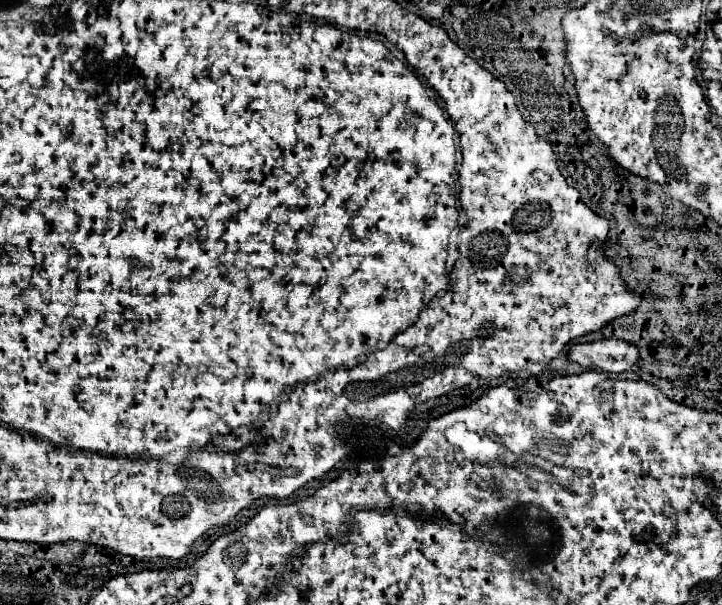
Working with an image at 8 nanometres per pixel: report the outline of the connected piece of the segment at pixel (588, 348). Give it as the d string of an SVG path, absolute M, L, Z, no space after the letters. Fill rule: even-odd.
M609 338L589 344L575 344L569 350L569 358L581 366L595 366L603 372L631 370L639 360L639 348L631 342Z

